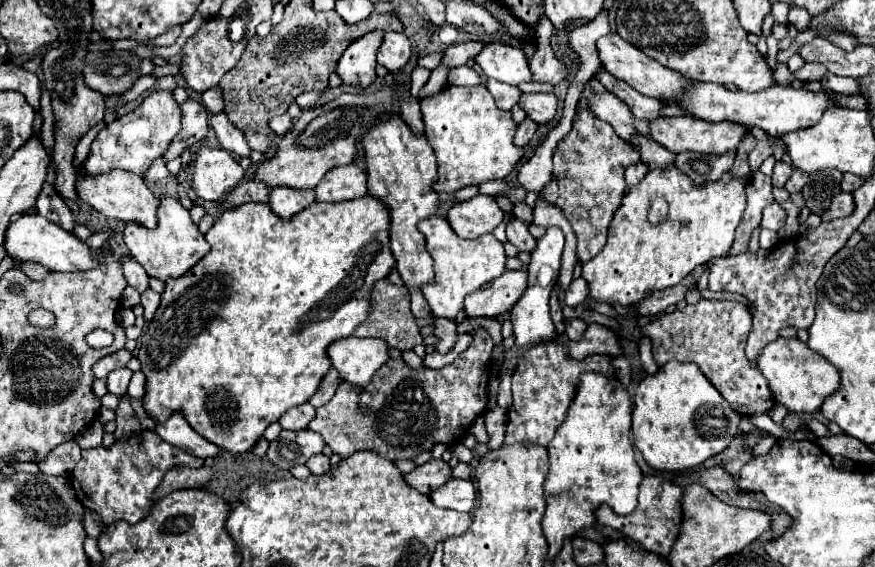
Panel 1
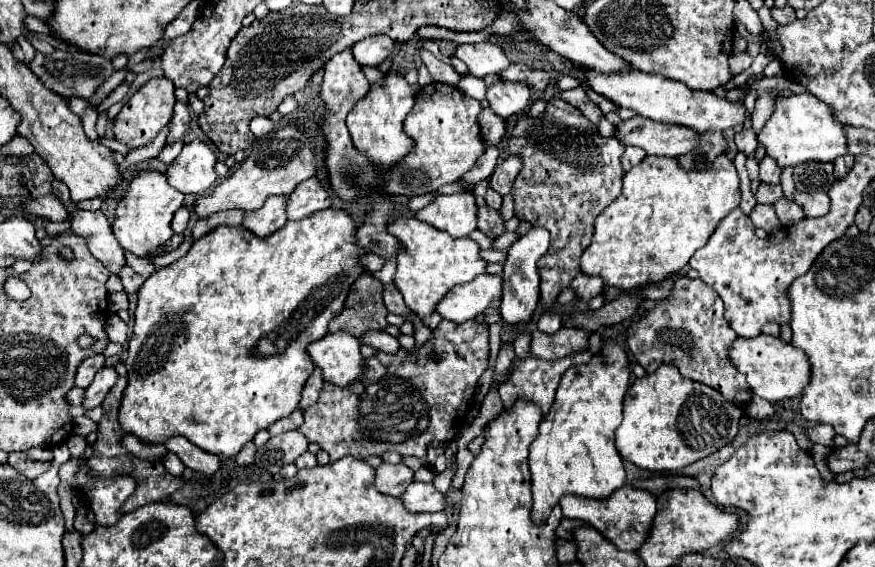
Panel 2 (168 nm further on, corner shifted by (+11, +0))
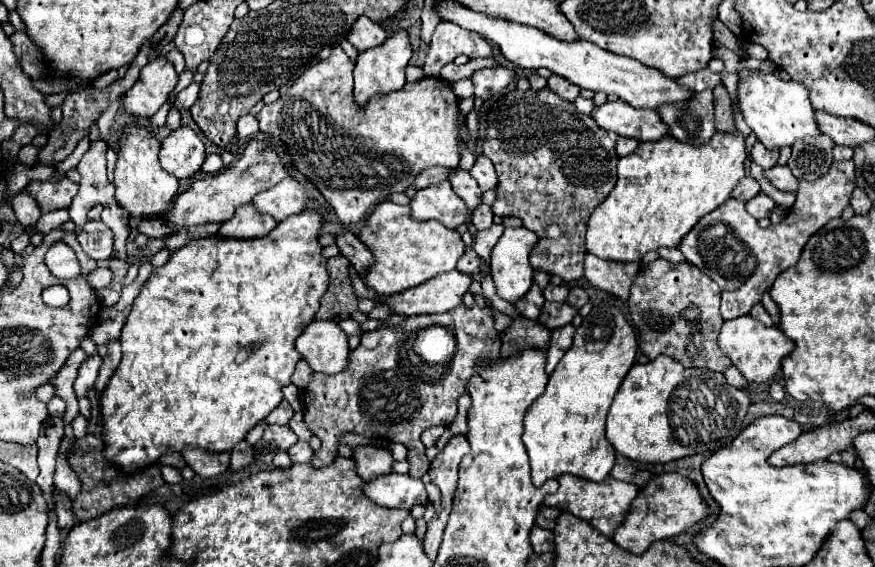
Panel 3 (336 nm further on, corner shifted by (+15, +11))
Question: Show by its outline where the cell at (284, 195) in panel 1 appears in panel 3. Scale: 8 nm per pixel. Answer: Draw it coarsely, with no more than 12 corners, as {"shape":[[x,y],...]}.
{"shape":[[242,205],[216,237],[256,239],[268,235],[276,221]]}

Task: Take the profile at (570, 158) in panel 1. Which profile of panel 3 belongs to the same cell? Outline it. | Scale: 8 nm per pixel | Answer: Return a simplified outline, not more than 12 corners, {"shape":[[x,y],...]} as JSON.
{"shape":[[550,89],[488,107],[492,211],[534,269],[584,275],[616,133]]}

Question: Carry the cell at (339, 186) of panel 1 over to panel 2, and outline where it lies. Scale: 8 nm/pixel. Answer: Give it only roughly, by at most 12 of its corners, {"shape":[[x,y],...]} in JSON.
{"shape":[[312,176],[290,194],[288,220],[302,220],[330,206],[332,196]]}

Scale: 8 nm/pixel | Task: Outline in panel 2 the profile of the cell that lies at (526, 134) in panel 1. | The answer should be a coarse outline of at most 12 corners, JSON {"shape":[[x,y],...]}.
{"shape":[[490,146],[462,182],[474,186],[490,178],[500,148]]}

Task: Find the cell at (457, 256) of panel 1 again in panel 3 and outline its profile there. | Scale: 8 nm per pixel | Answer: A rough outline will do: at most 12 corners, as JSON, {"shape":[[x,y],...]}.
{"shape":[[380,203],[358,239],[374,255],[364,277],[378,295],[452,271],[454,229]]}

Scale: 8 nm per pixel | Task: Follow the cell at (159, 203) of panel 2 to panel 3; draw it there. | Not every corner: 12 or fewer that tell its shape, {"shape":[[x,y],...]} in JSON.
{"shape":[[126,125],[116,199],[138,217],[162,215],[178,179],[158,163],[148,127]]}

